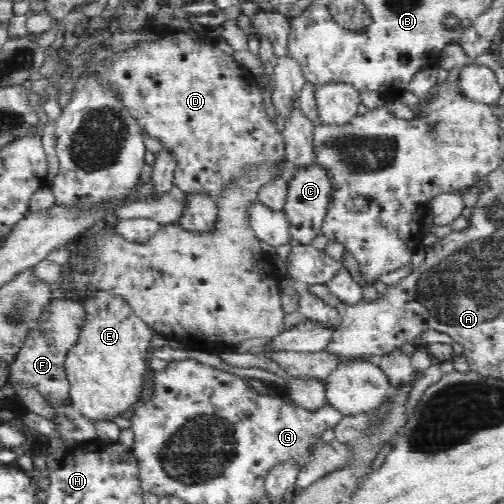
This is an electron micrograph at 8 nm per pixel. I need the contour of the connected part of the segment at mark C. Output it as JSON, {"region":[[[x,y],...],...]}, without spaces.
{"region":[[[314,163],[305,170],[297,170],[288,185],[288,196],[283,211],[290,222],[290,234],[294,242],[310,245],[310,242],[320,235],[321,228],[329,211],[333,183],[329,172],[319,164]]]}

